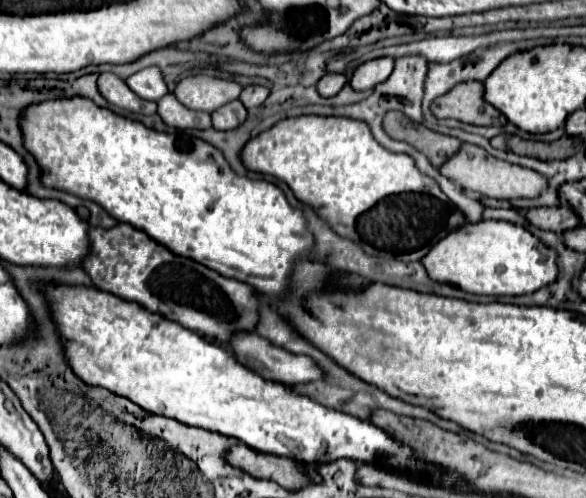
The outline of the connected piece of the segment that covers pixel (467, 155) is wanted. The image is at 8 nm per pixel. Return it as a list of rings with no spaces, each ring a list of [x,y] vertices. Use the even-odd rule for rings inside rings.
[[[462,144],[462,148],[444,166],[440,166],[440,172],[446,178],[458,182],[466,190],[480,192],[482,196],[490,196],[490,198],[498,198],[498,200],[538,198],[548,188],[548,180],[540,172],[488,156],[488,152],[484,148],[474,146],[474,144]]]

